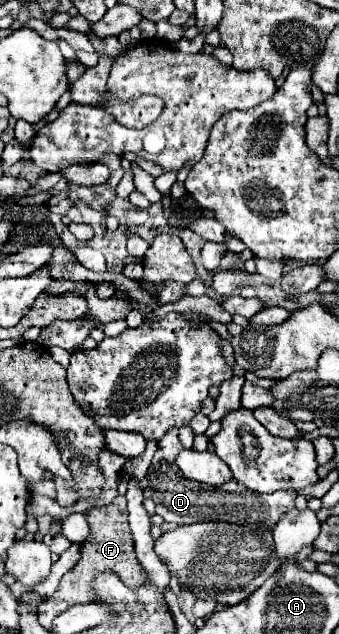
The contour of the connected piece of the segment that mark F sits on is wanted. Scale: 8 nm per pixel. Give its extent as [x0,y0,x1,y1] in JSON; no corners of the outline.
[39,495,147,615]

